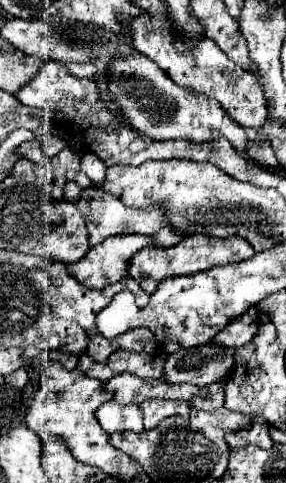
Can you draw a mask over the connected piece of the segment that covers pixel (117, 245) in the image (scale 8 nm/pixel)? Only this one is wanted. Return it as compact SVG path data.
M112 236L100 246L94 246L82 260L68 264L68 272L90 289L102 289L126 278L126 262L136 250L146 248L148 238Z

